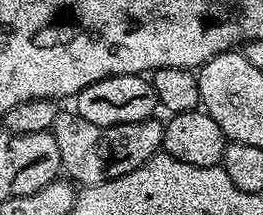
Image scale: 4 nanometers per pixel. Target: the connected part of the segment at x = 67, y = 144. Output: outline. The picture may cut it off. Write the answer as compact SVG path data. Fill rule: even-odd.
M61 111L58 112L51 131L59 146L64 176L84 187L119 179L119 175L127 175L143 167L147 159L162 152L165 126L160 120L157 122L157 119L150 119L139 123L99 127L99 123L87 123L87 119L80 117L76 111Z

